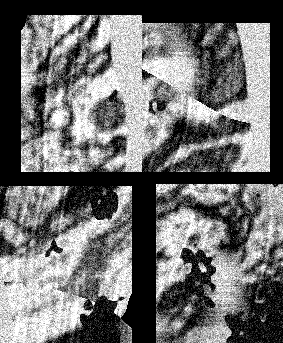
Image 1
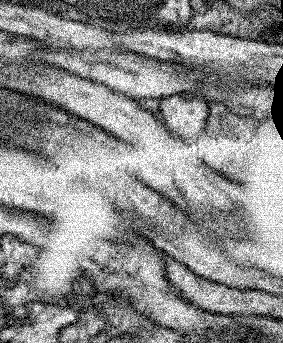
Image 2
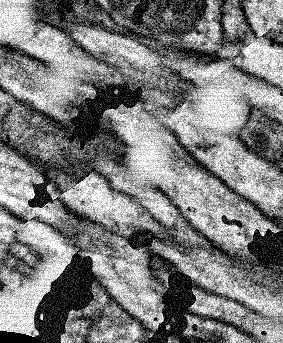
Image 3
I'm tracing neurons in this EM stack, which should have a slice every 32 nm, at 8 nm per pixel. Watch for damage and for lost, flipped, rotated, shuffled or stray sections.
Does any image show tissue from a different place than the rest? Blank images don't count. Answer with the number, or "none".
1

